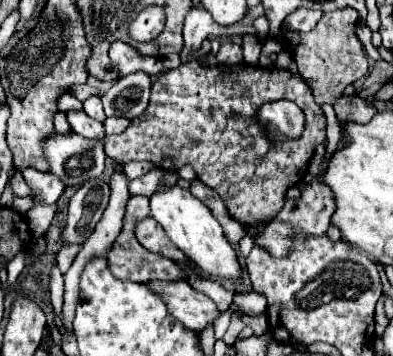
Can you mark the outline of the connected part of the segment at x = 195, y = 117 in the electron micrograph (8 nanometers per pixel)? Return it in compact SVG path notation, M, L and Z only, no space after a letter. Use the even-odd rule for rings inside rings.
M193 60L181 64L175 70L159 74L157 82L153 84L149 108L131 120L125 132L105 136L105 154L117 166L123 166L131 160L147 160L161 170L177 172L181 166L189 164L193 166L197 178L223 198L231 218L247 226L255 226L257 222L273 220L281 212L285 204L285 192L305 178L315 146L323 144L325 138L325 116L315 104L311 88L299 74L283 68L261 68L251 64L201 66L197 60ZM283 98L293 100L303 110L305 130L297 140L273 142L269 140L265 128L259 124L259 108L263 102Z

